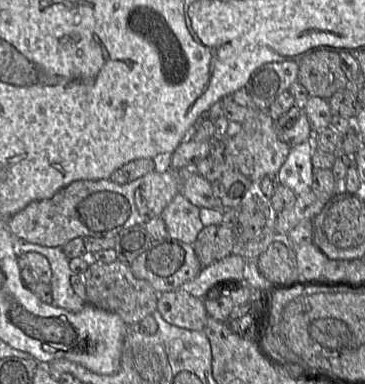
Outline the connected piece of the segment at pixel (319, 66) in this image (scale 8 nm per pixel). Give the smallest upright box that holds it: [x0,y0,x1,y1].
[297,52,349,100]

